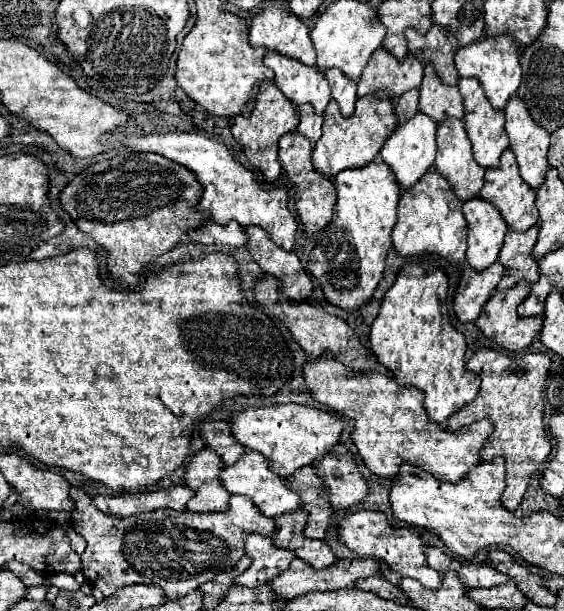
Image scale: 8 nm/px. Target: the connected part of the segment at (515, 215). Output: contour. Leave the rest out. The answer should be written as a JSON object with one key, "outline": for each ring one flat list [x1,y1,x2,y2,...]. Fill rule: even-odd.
{"outline":[[509,148,501,156,501,166,485,172,485,184,483,184,483,190,481,190,479,196,483,200,491,202,499,210,499,214,503,216,503,220,507,222,507,226,511,230,523,232,523,230,529,230,529,226,537,224,539,214,537,214,537,208,535,208,535,190,531,186,527,186,523,182,523,178,519,176,517,160,513,158,513,152]]}

